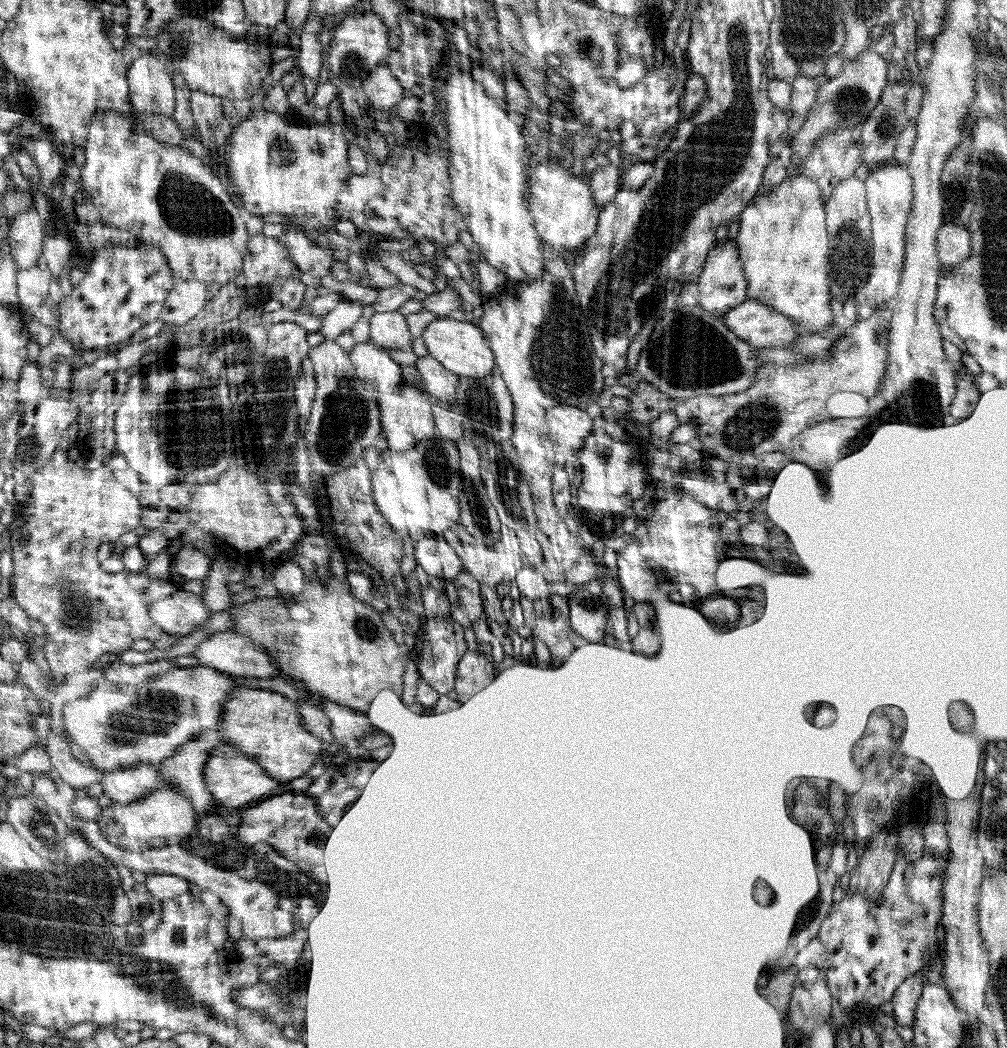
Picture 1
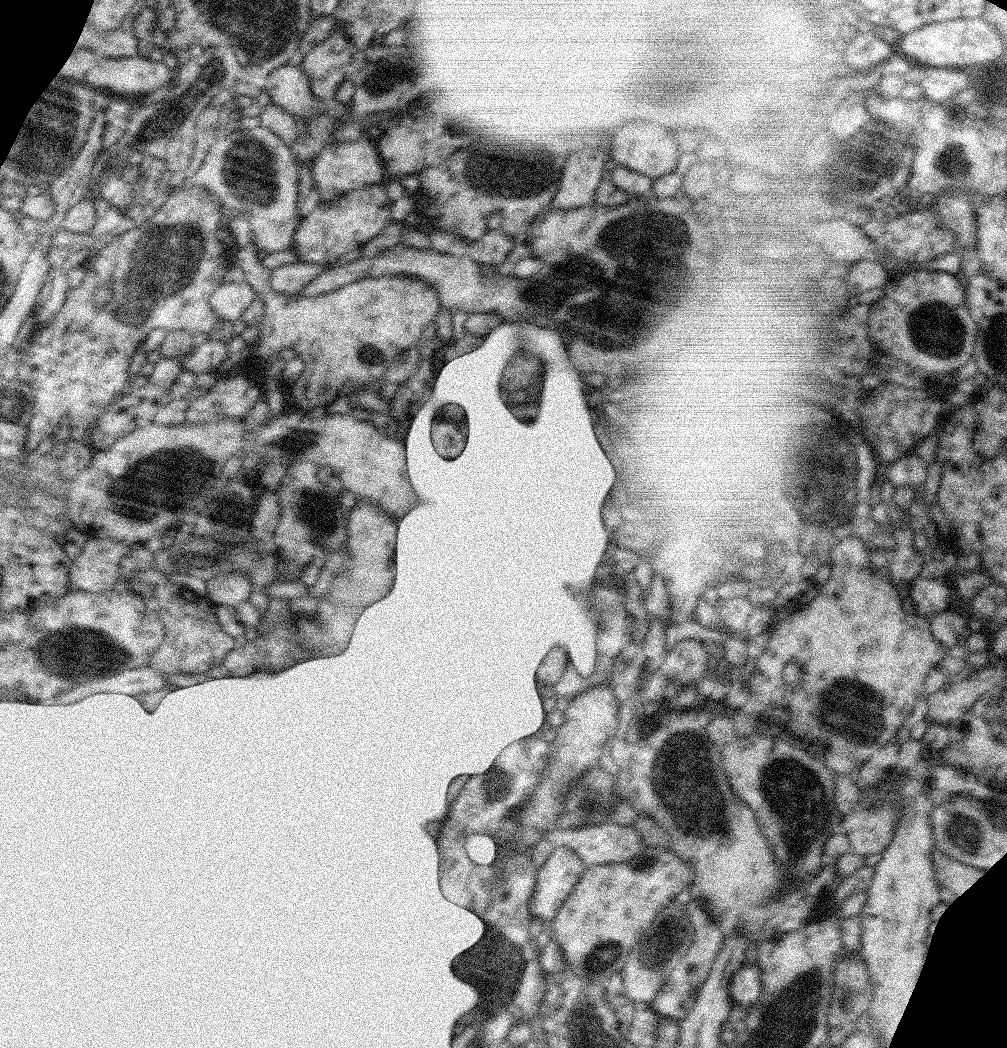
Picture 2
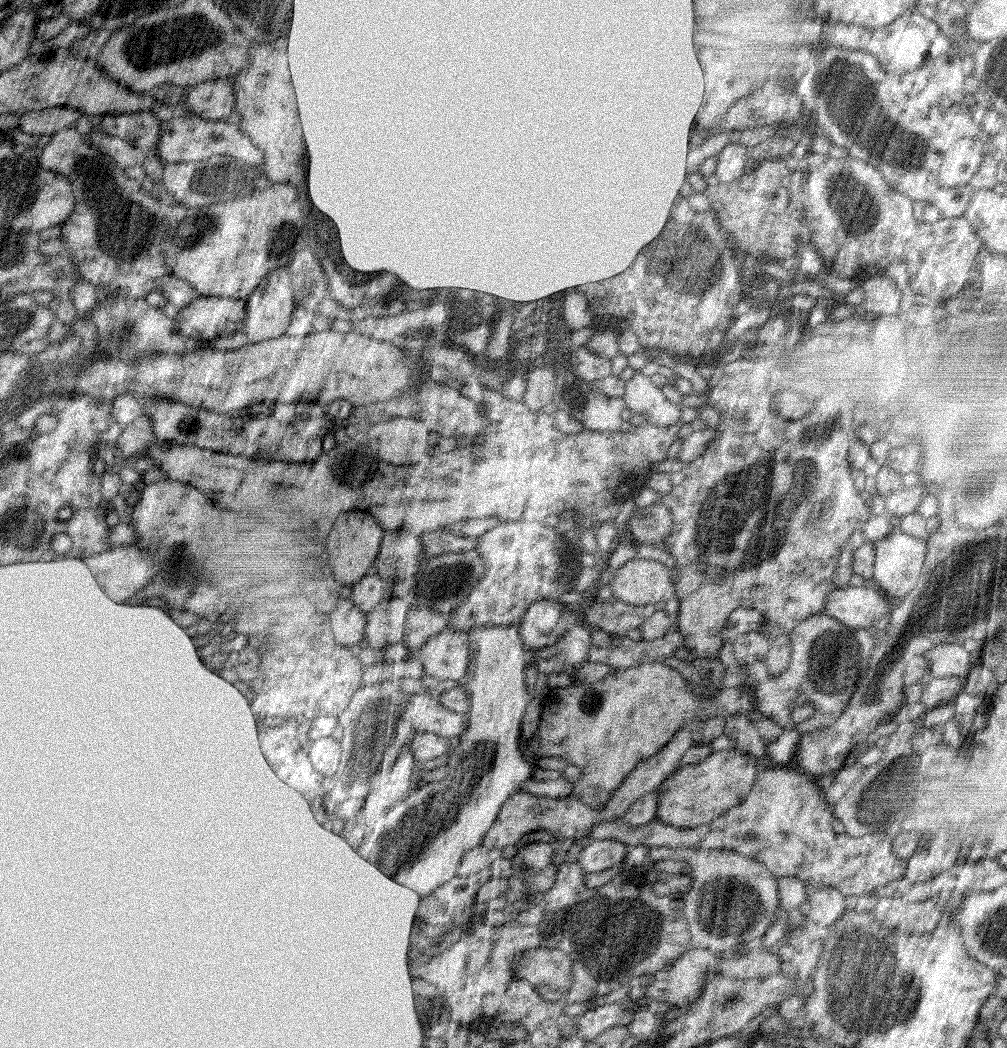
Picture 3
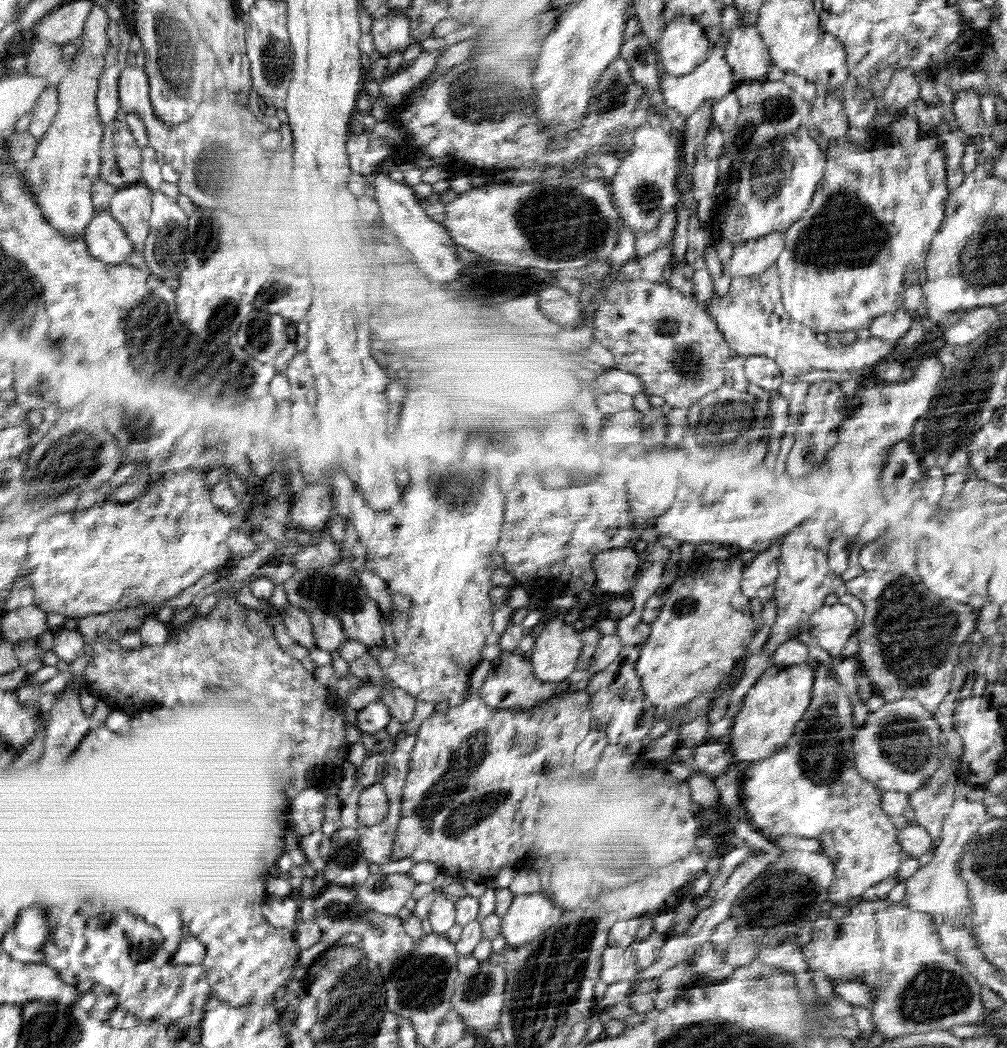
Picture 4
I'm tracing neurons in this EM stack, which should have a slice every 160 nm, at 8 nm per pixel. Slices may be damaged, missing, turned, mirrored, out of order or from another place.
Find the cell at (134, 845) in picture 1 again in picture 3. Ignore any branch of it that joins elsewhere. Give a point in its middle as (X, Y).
(827, 904)

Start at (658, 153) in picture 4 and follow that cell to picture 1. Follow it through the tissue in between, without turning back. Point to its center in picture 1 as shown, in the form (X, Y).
(381, 91)

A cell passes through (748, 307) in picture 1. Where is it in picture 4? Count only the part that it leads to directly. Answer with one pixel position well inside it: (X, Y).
(287, 294)

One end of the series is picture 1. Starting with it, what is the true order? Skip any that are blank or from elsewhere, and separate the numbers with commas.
1, 2, 3, 4

